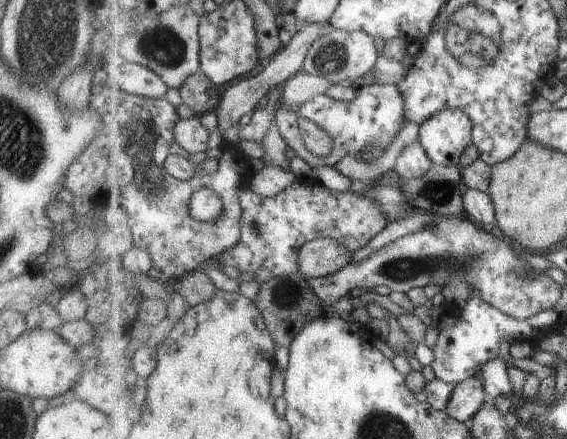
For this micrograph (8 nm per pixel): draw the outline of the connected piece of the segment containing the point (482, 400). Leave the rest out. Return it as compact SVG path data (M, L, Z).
M477 375L472 376L454 384L454 391L445 412L458 421L469 423L488 400L482 379Z

